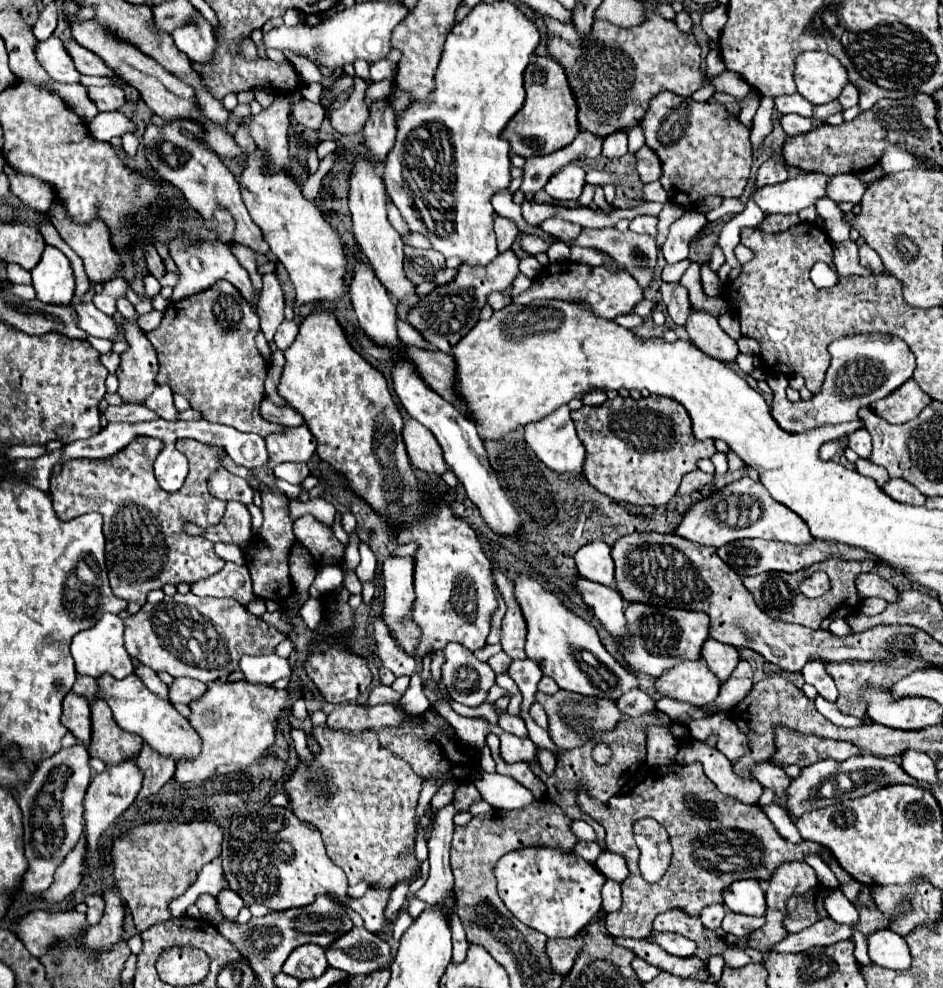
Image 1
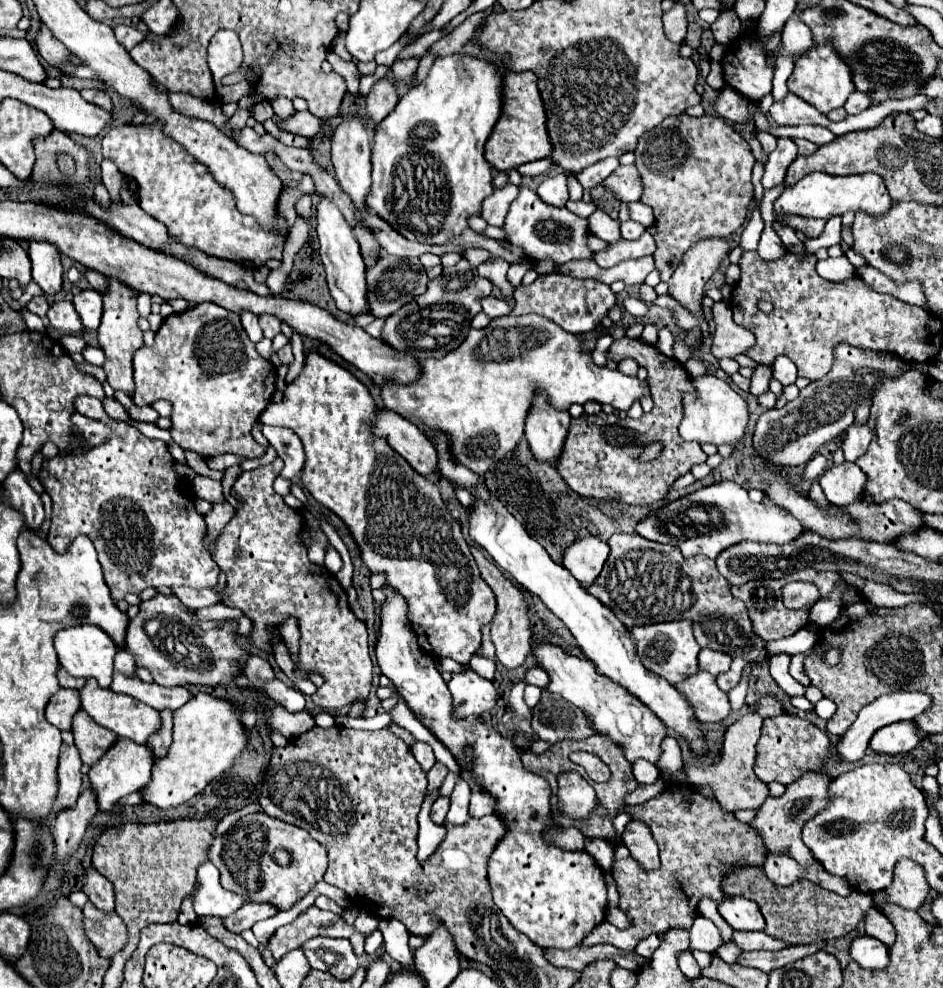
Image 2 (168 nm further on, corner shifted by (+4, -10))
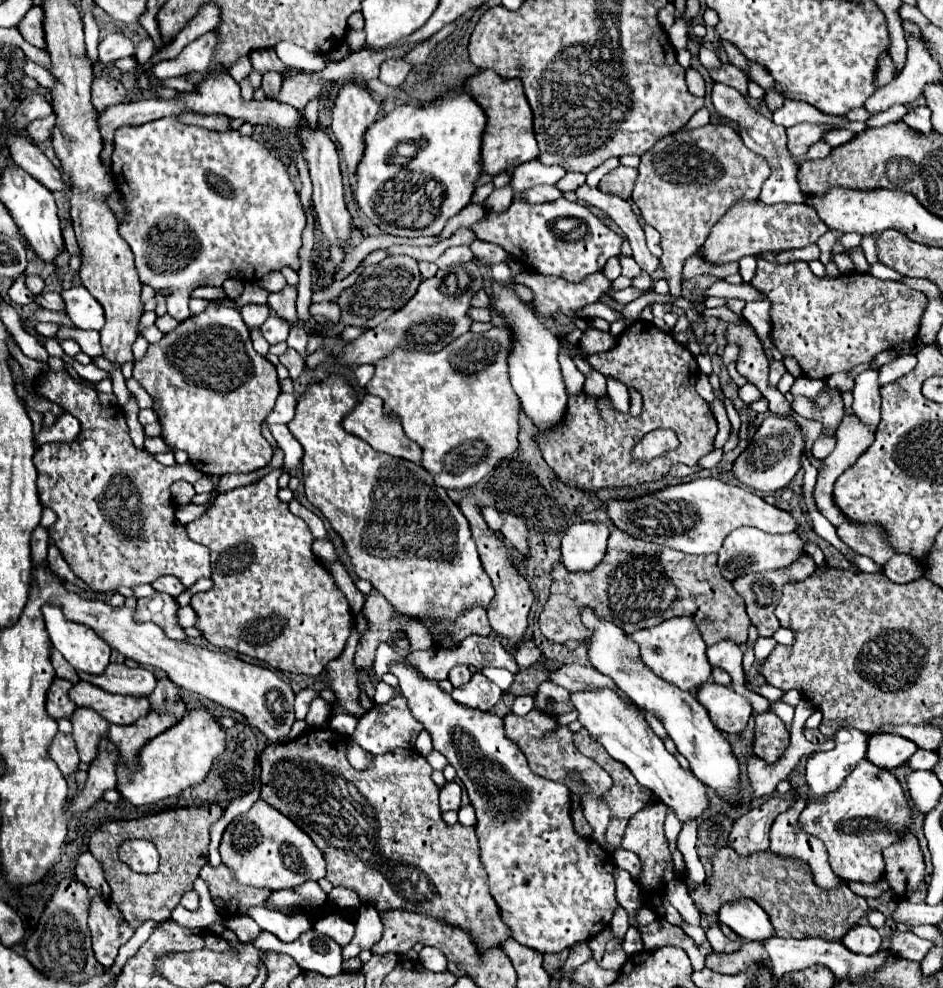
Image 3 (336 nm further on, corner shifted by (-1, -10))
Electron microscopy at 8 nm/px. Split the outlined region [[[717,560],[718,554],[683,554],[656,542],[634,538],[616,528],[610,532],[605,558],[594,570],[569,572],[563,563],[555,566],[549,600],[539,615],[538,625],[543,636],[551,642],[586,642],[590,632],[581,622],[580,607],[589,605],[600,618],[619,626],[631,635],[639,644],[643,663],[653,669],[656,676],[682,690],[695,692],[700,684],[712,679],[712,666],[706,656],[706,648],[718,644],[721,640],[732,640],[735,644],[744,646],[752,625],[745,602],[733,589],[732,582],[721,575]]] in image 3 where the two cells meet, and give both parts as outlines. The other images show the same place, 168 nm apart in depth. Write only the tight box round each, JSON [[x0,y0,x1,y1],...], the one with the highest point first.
[[538,528,751,647],[631,617,712,692]]

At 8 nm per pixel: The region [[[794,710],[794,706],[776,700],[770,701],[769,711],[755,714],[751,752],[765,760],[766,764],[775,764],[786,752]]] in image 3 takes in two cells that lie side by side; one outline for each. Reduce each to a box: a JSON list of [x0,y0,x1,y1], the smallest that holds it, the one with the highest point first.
[[770,701,795,733],[752,711,789,764]]

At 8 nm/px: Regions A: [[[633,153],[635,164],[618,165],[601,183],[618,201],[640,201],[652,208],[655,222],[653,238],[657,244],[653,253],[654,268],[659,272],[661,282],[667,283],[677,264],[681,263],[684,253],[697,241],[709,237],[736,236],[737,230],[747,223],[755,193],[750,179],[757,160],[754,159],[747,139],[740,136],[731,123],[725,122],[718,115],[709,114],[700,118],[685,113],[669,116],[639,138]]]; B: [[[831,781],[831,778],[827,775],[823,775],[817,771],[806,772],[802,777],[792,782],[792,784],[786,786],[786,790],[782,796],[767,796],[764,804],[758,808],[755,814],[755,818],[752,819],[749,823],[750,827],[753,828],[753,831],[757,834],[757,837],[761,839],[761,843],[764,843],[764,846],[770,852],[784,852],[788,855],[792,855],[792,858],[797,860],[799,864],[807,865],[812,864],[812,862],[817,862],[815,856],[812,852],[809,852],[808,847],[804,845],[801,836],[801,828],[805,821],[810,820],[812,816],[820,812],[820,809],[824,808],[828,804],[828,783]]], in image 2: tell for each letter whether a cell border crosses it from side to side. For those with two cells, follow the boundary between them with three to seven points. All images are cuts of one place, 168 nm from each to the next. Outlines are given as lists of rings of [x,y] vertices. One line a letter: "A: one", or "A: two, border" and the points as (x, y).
A: two, border (635, 164), (635, 168), (640, 176), (640, 183), (643, 186), (639, 200)
B: one

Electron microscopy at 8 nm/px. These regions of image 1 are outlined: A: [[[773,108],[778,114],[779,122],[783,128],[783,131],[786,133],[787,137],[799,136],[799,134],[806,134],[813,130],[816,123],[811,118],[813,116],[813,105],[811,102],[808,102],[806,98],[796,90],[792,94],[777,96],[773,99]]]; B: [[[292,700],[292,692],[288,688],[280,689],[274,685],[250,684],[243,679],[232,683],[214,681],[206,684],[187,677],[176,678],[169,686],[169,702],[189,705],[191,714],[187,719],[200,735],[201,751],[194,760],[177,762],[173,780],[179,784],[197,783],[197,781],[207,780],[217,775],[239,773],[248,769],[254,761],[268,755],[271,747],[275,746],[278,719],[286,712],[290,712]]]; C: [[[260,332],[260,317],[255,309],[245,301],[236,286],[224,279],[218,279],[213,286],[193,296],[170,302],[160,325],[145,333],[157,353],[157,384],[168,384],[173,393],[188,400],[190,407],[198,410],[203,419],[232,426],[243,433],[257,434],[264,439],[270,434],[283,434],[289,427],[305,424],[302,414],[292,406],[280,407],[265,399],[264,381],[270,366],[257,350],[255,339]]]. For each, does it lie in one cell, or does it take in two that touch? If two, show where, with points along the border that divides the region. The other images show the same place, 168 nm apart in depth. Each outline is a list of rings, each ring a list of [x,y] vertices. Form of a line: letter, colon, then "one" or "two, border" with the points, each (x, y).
A: two, border (779, 116), (792, 112), (810, 117)
B: two, border (207, 684), (207, 689), (203, 695), (189, 705)
C: two, border (264, 398), (260, 402), (259, 412), (268, 420), (283, 424), (287, 428)

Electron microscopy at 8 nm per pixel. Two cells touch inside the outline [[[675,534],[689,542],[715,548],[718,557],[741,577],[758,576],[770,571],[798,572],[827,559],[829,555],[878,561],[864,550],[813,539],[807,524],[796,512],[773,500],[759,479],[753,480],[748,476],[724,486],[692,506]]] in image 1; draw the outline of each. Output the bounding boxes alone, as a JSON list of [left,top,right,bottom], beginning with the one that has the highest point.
[[675,476,813,549],[716,539,878,577]]

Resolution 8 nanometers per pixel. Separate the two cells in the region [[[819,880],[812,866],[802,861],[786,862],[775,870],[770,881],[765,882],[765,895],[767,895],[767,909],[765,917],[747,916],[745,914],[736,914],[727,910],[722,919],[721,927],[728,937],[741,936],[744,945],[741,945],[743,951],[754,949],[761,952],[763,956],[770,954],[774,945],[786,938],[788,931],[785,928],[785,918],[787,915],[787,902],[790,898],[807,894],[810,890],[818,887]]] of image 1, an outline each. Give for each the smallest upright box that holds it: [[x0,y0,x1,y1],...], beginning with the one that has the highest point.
[[741,861,819,956],[721,910,765,939]]

